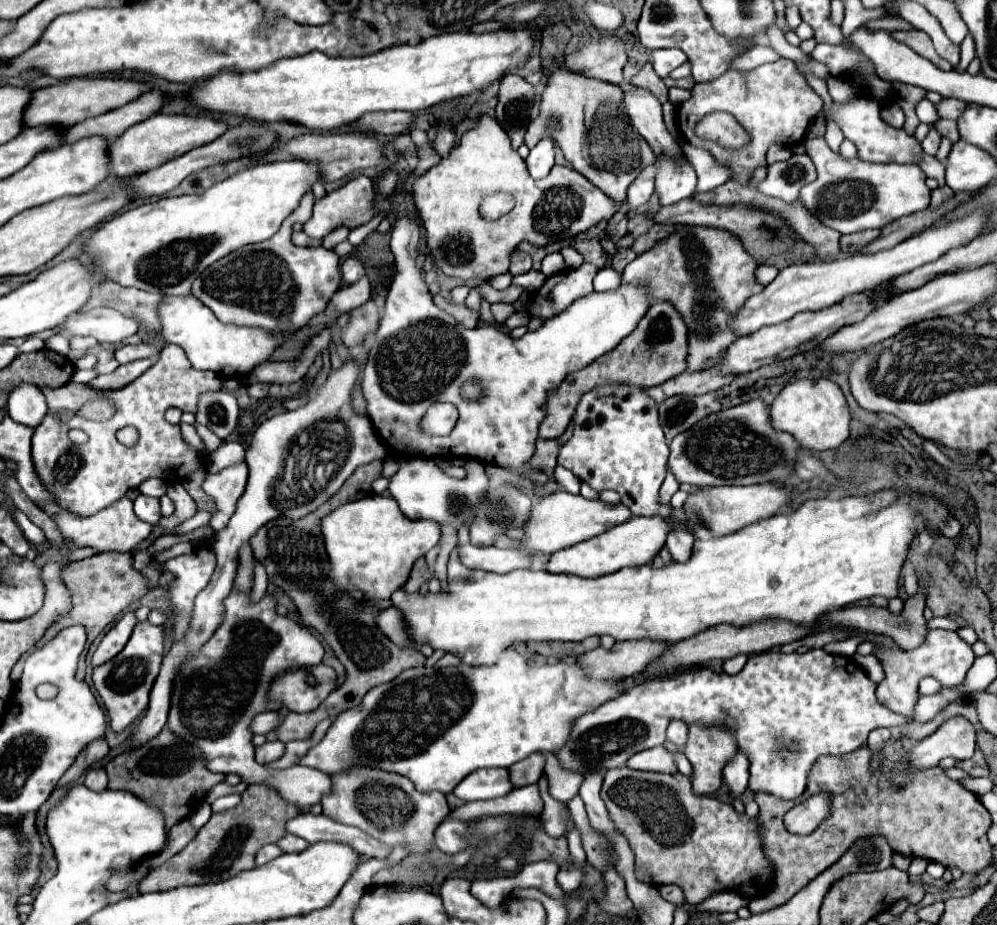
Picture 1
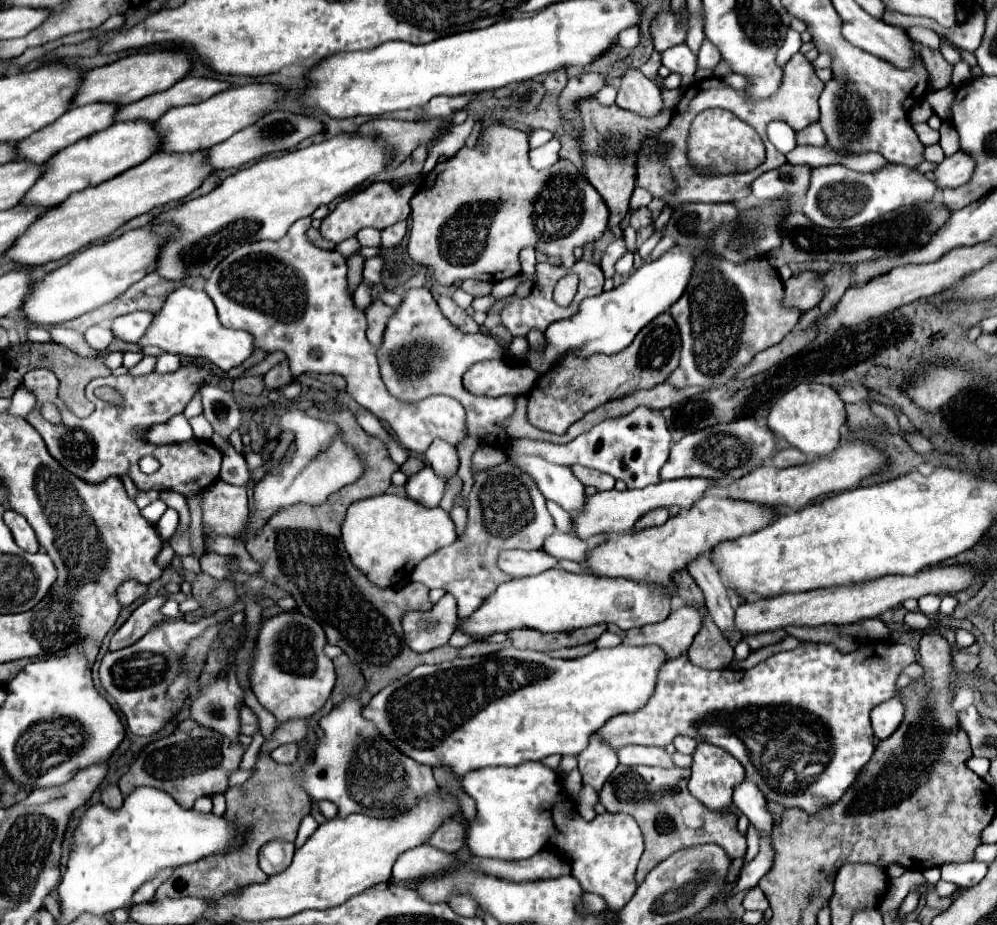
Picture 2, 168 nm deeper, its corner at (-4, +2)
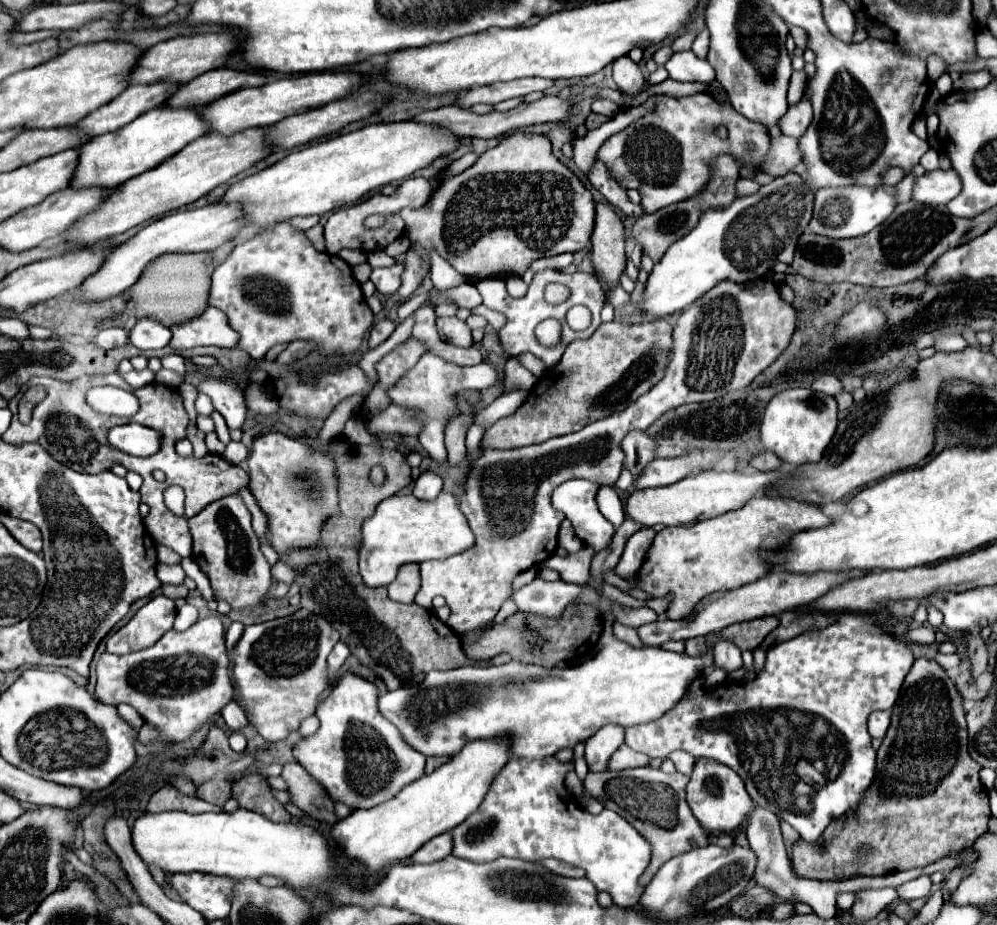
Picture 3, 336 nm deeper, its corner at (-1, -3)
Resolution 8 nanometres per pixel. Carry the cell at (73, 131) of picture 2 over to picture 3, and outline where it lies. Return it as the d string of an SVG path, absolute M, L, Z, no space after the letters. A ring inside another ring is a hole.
M171 84L129 86L111 102L87 114L83 122L77 122L77 126L81 126L81 130L89 130L89 134L93 136L119 130L121 126L133 122L139 114L161 106L165 98L175 92L175 88L177 88L175 84L173 86Z

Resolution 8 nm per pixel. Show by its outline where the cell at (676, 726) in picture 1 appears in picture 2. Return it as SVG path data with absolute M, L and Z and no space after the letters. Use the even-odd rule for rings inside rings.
M676 737L676 741L674 741L676 751L684 753L684 755L692 755L694 749L696 749L696 745L698 745L698 741L692 741L690 737Z

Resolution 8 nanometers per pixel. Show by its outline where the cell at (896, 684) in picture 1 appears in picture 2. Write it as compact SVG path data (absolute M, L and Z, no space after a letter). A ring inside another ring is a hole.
M954 647L952 659L954 659L954 669L956 671L972 671L978 665L978 655L964 655L964 653L958 651L958 647Z

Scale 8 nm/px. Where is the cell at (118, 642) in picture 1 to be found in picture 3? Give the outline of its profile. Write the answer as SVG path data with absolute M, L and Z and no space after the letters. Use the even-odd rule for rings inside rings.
M155 596L137 614L107 640L107 652L127 654L153 646L167 630L173 628L175 600Z

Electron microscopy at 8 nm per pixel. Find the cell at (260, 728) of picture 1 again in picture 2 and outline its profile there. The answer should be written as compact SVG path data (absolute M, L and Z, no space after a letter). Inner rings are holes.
M242 705L240 707L240 733L254 735L256 729L258 729L258 717L252 713L252 709Z

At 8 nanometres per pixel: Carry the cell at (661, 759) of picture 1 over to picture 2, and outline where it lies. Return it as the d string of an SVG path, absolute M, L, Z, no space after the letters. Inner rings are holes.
M626 745L620 749L622 765L656 765L656 767L672 767L672 757L662 747L640 747Z

